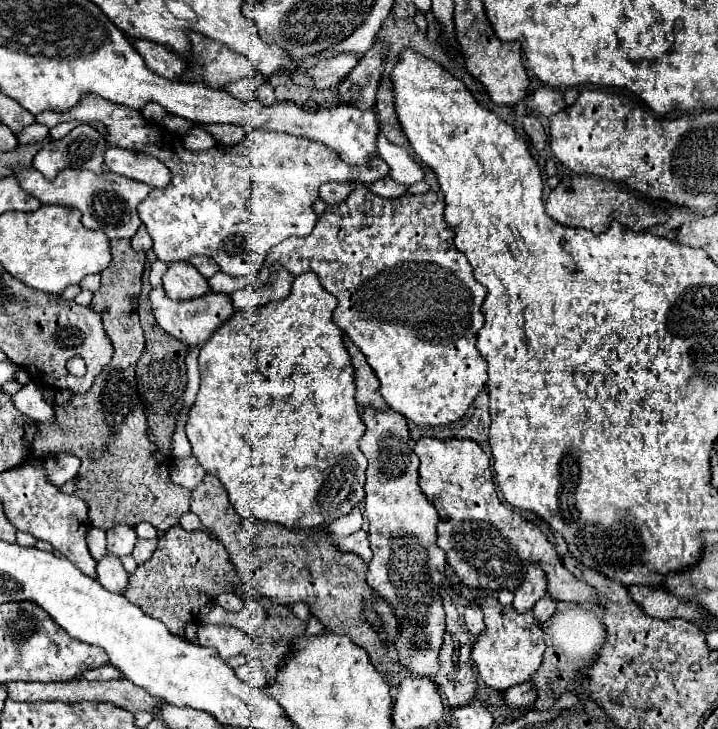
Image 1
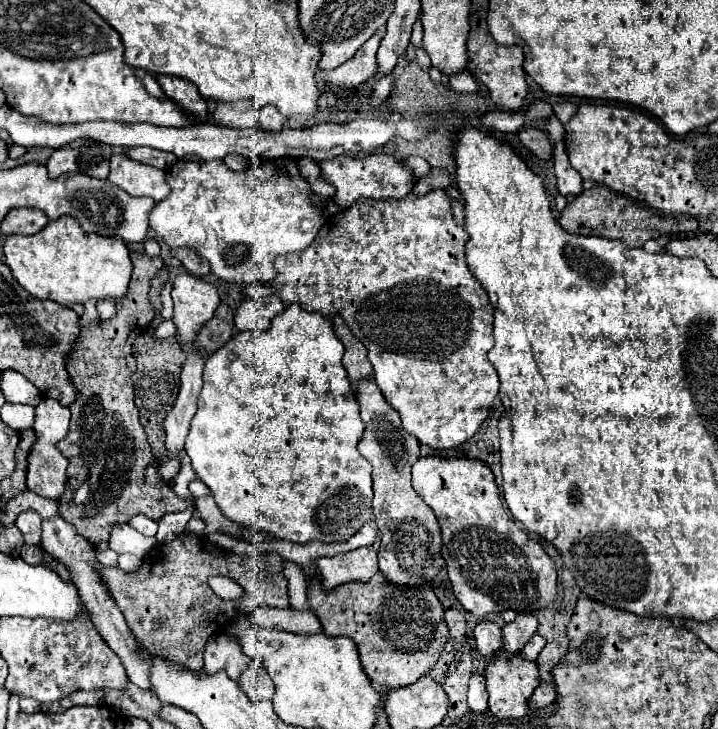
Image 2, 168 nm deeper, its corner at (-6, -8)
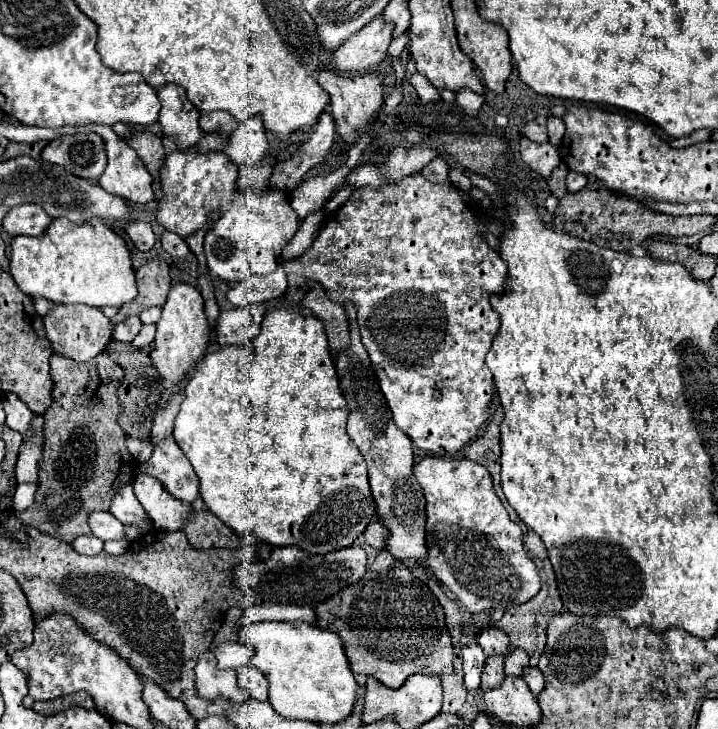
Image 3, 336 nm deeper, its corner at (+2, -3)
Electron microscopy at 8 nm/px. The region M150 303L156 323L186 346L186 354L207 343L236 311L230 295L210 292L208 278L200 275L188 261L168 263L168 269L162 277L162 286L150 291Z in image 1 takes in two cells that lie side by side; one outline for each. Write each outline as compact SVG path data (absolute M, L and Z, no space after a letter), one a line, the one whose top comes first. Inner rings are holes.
M188 261L168 263L162 277L162 287L170 299L177 301L203 298L210 292L208 278L200 275Z
M163 287L152 288L150 291L150 303L152 313L155 316L156 323L161 329L165 330L168 335L173 336L186 346L186 354L190 354L195 347L200 347L207 343L215 331L232 317L236 308L231 302L230 295L223 293L207 292L203 298L177 301L170 299L165 294Z

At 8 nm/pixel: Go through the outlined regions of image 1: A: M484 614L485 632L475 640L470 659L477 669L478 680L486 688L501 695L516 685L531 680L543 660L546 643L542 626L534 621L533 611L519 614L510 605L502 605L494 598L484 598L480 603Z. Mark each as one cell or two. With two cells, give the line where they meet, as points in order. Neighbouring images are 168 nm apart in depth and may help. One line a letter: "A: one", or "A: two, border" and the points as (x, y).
A: one

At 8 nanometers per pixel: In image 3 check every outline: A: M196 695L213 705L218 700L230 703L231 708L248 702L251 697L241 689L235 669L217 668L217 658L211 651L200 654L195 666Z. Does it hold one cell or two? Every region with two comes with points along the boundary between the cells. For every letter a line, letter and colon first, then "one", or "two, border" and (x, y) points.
A: one

